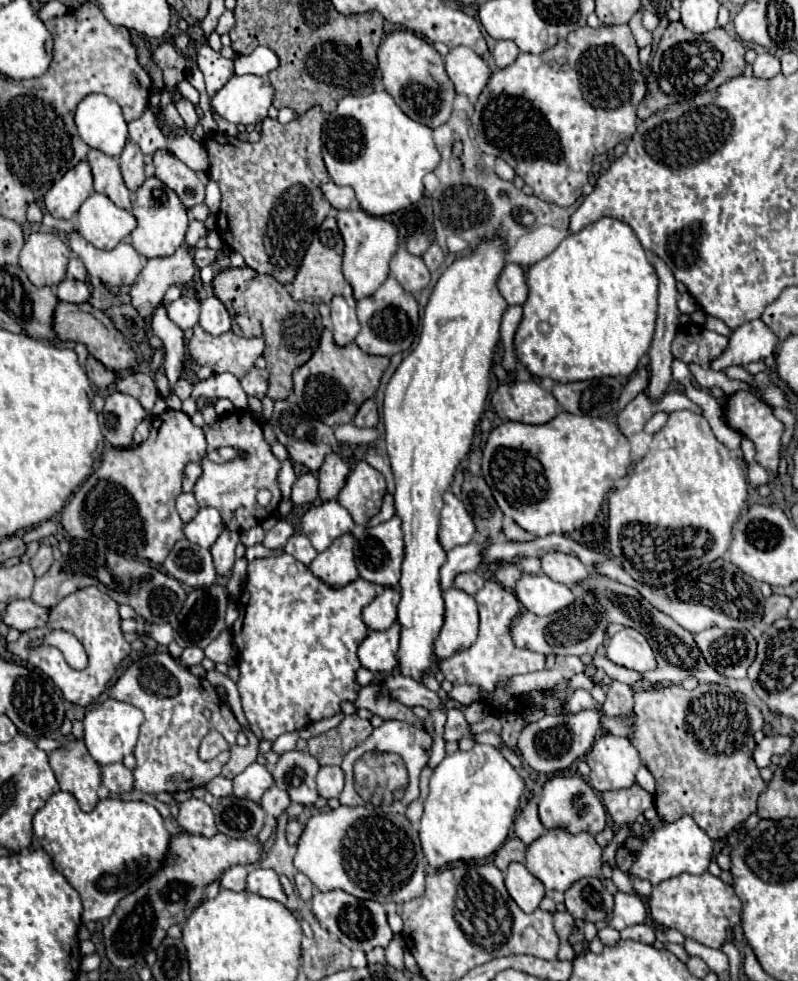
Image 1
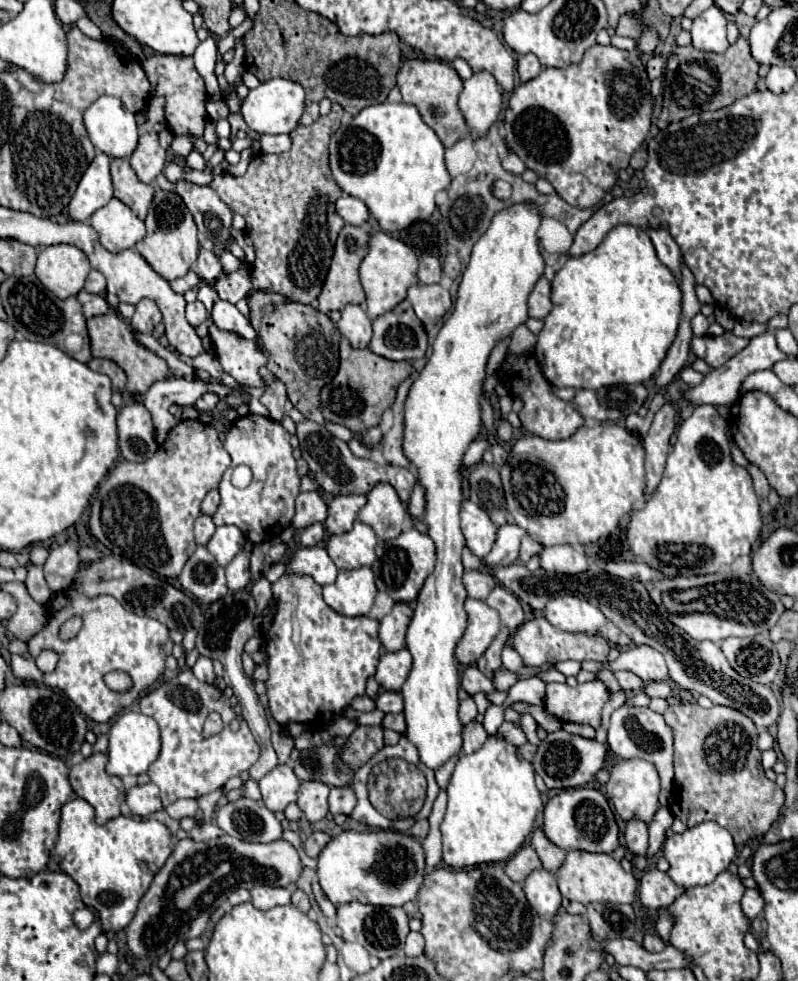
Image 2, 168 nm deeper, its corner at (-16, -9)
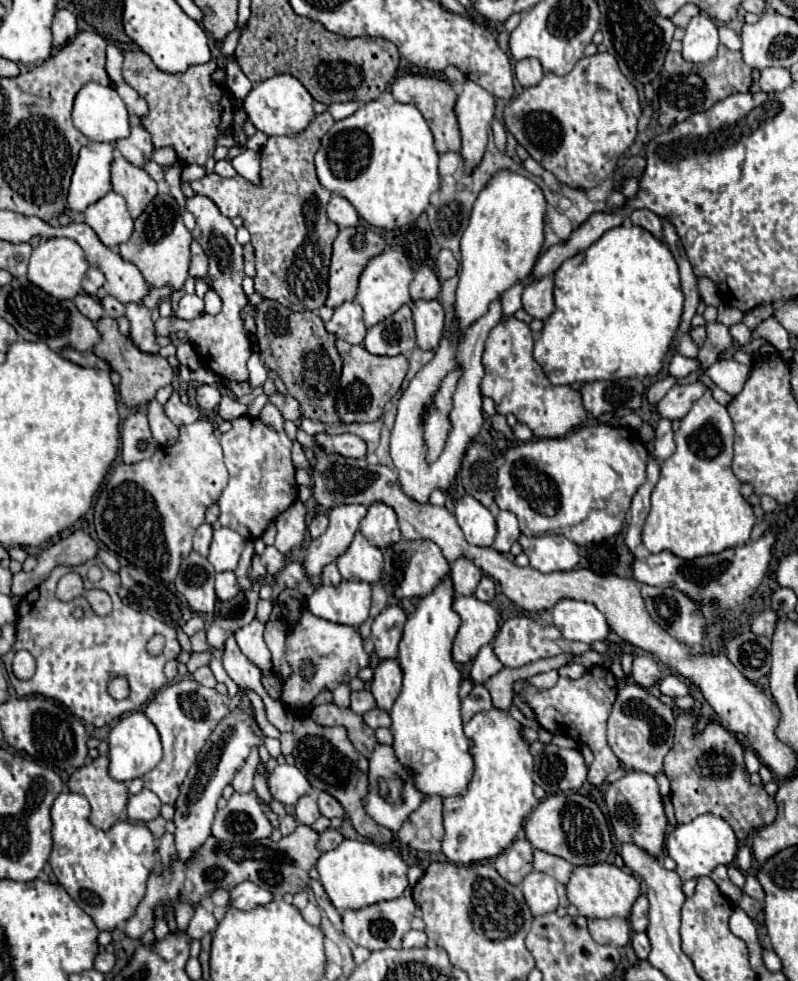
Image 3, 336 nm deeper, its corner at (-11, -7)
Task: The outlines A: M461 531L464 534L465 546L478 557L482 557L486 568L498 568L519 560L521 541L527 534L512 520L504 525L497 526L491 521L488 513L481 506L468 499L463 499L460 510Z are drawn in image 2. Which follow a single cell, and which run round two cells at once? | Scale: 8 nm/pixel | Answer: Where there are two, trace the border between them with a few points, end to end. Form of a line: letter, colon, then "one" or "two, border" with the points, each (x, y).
A: two, border (498, 526), (495, 541), (482, 557)

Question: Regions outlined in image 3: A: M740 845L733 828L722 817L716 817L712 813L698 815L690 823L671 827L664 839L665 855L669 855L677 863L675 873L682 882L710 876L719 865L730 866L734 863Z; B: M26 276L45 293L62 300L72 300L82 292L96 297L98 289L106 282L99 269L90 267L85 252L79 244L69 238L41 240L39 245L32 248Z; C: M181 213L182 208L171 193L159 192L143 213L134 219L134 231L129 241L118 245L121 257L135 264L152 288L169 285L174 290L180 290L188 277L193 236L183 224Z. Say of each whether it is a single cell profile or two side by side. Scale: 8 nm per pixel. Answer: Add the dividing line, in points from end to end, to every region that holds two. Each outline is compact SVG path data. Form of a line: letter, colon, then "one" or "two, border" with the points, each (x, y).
A: one
B: two, border (89, 265), (81, 282), (81, 289), (83, 291)
C: one

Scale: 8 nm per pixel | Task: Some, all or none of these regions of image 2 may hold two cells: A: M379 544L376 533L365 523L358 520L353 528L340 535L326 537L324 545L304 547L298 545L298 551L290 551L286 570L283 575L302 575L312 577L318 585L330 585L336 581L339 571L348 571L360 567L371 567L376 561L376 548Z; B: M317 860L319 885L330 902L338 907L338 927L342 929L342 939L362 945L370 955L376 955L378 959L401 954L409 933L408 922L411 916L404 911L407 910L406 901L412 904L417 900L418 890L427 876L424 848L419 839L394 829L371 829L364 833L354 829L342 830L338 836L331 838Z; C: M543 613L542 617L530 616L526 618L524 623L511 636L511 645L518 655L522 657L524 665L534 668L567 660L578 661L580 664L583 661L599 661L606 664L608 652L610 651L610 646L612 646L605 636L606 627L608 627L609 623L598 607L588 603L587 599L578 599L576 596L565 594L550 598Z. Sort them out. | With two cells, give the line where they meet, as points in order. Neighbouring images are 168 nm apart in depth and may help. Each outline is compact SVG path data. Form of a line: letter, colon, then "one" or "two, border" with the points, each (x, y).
A: two, border (324, 545), (323, 547), (327, 554), (339, 570)
B: two, border (337, 906), (352, 900), (358, 900), (380, 906), (402, 905), (405, 907)
C: two, border (542, 616), (558, 629), (567, 632), (604, 634)

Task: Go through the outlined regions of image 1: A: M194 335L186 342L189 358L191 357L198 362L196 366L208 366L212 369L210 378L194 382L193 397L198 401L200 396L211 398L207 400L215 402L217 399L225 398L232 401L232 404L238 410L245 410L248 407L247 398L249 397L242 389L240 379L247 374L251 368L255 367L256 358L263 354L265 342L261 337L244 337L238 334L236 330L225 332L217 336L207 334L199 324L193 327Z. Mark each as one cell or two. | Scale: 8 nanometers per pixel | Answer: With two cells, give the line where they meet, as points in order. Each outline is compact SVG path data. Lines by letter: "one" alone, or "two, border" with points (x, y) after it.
A: two, border (213, 373), (228, 371), (239, 379)

